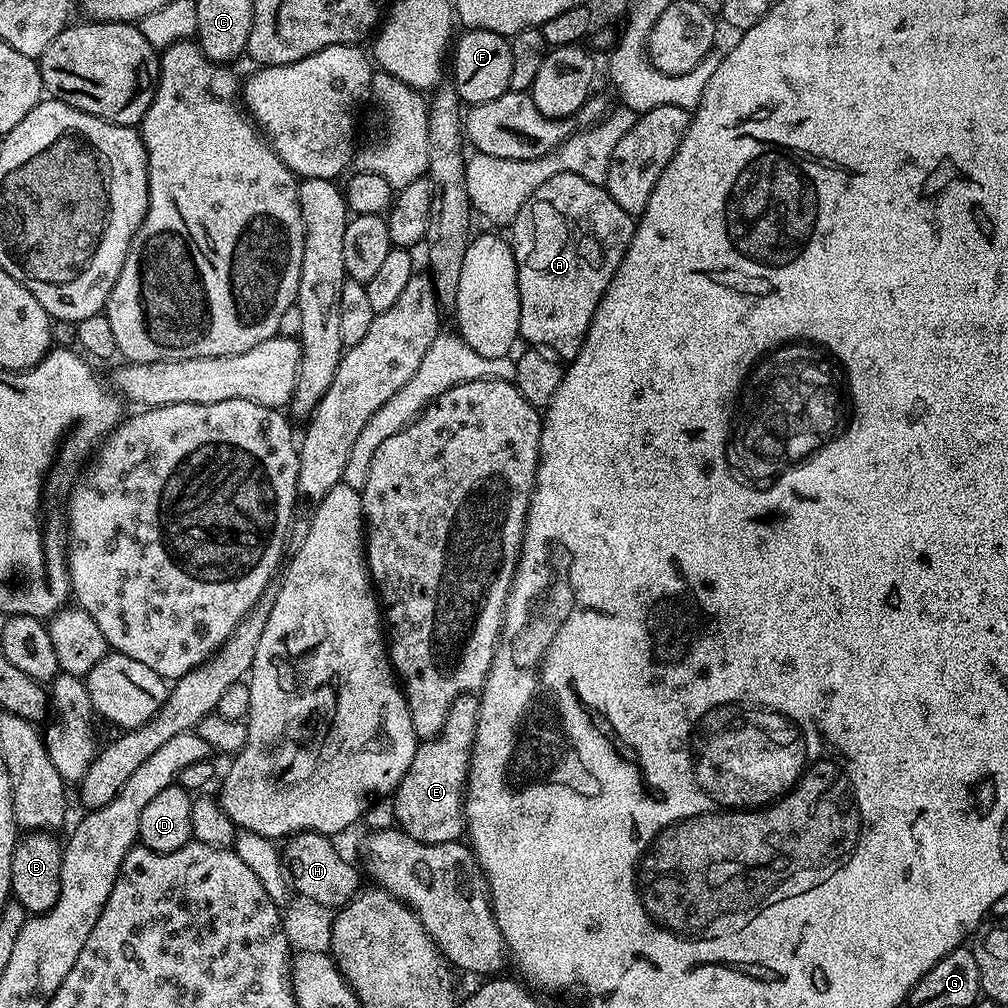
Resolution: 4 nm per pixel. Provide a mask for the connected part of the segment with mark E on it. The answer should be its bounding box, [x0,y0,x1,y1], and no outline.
[391,695,480,844]

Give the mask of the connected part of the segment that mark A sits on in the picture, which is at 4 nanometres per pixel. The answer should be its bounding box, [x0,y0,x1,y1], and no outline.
[510,174,636,362]

